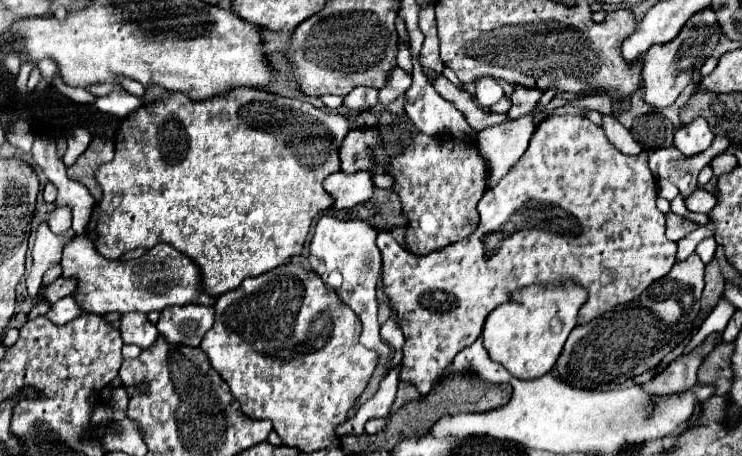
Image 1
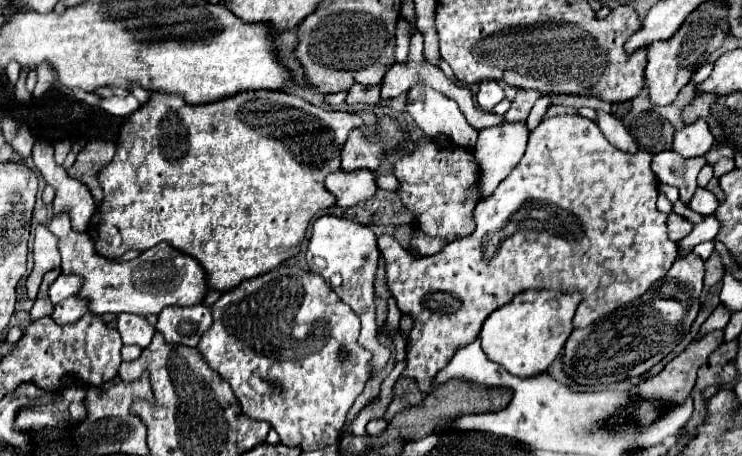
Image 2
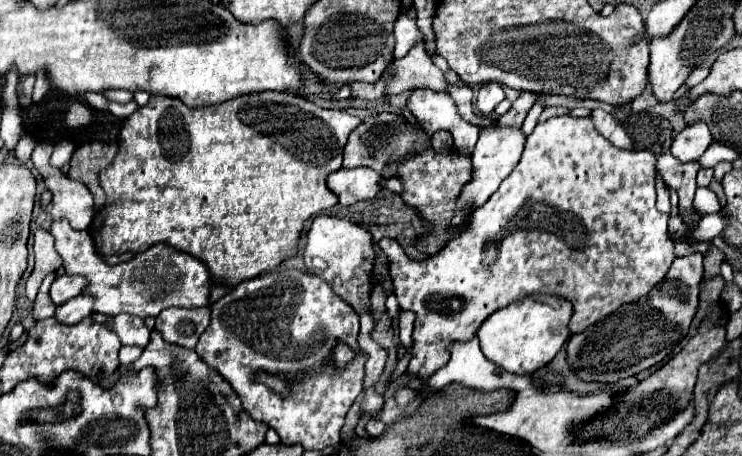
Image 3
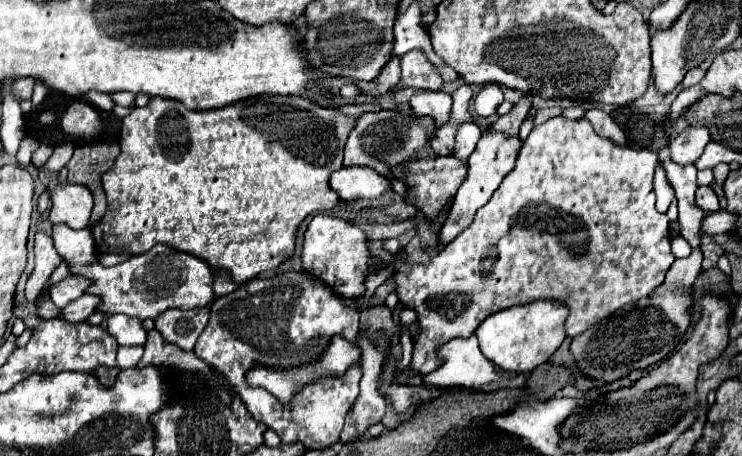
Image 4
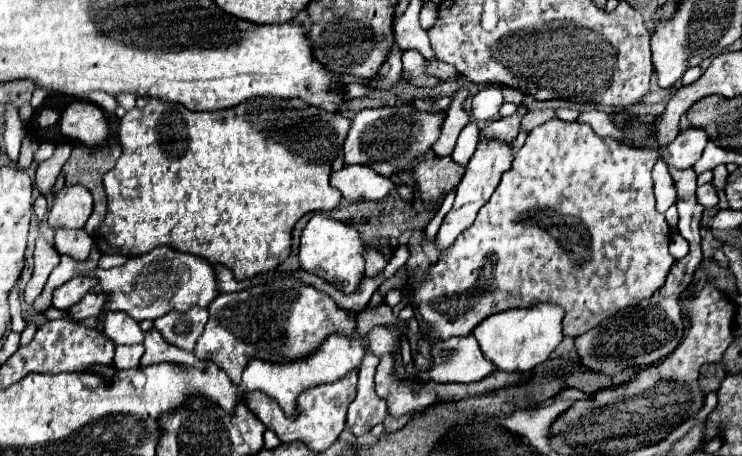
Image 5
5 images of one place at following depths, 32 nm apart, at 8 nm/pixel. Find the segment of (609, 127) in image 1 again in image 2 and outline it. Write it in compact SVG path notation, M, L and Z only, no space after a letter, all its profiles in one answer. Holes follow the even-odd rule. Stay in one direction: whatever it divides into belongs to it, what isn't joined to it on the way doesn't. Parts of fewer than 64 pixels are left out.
M598 112L598 128L608 138L608 142L614 144L618 150L622 150L622 152L638 152L638 146L632 140L632 136L628 134L628 130L612 114Z

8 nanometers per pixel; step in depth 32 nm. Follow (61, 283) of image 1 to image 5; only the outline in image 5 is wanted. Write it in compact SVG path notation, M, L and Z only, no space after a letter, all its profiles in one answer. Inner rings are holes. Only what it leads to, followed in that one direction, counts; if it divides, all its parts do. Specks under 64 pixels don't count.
M76 276L72 280L68 280L66 284L62 284L60 288L54 290L52 294L52 304L60 310L66 310L68 306L76 304L84 294L90 292L90 288L96 286L96 278L88 278L88 276Z

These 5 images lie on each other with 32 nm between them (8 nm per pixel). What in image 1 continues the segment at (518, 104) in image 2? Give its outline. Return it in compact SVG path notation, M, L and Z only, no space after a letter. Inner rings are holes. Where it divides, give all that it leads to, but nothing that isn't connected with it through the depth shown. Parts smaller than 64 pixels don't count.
M514 86L514 94L512 94L512 108L508 112L510 120L516 120L520 116L526 116L532 106L536 106L536 102L540 100L542 92L538 88L524 88L524 86Z

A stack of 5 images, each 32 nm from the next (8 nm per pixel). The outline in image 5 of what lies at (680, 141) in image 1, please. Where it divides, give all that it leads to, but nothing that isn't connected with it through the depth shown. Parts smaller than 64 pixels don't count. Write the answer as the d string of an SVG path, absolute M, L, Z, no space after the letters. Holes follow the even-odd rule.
M688 128L688 130L680 132L668 144L668 150L670 150L668 162L676 168L694 166L700 160L706 142L708 142L708 134L702 128Z

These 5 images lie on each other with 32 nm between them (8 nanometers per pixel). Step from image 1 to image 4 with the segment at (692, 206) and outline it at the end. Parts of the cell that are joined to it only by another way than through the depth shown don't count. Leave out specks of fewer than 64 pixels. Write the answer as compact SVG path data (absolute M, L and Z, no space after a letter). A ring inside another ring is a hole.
M698 186L696 190L696 206L702 208L704 212L718 212L718 196L710 186Z

